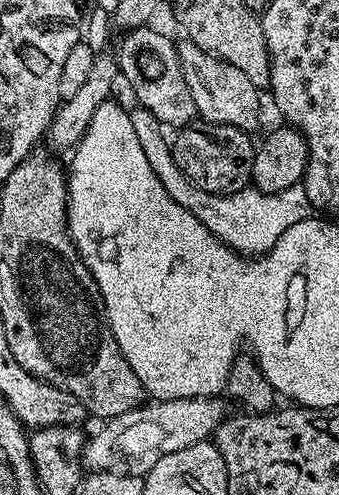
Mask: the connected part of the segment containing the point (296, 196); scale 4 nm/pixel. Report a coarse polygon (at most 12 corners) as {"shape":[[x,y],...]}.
{"shape":[[134,109],[169,198],[221,243],[258,258],[312,215],[302,183],[202,192],[175,165],[164,125]]}

